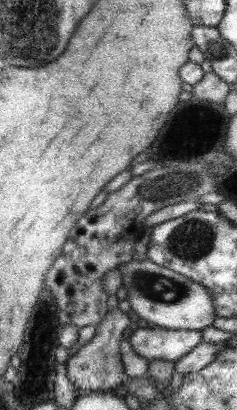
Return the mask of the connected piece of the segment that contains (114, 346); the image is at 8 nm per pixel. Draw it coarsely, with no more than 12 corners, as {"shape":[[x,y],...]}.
{"shape":[[111,303],[92,338],[65,362],[87,393],[121,391],[118,341],[130,323]]}

